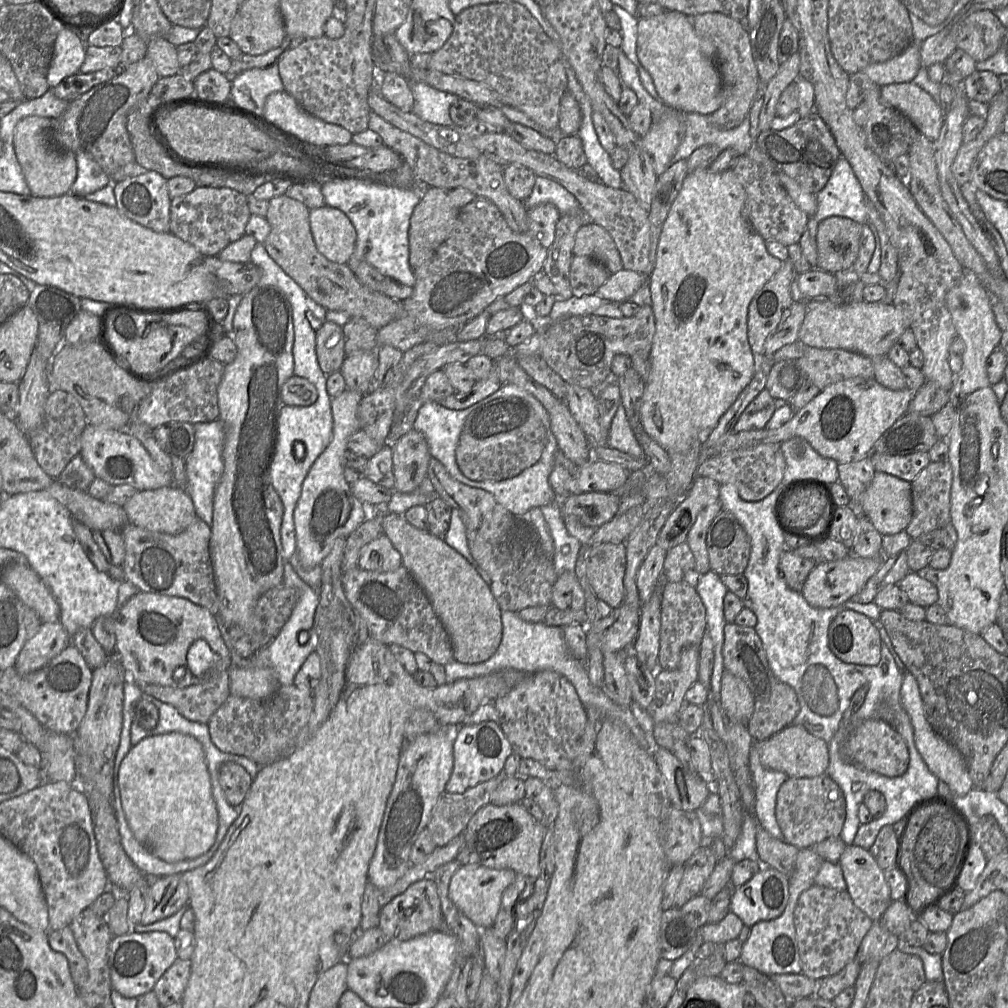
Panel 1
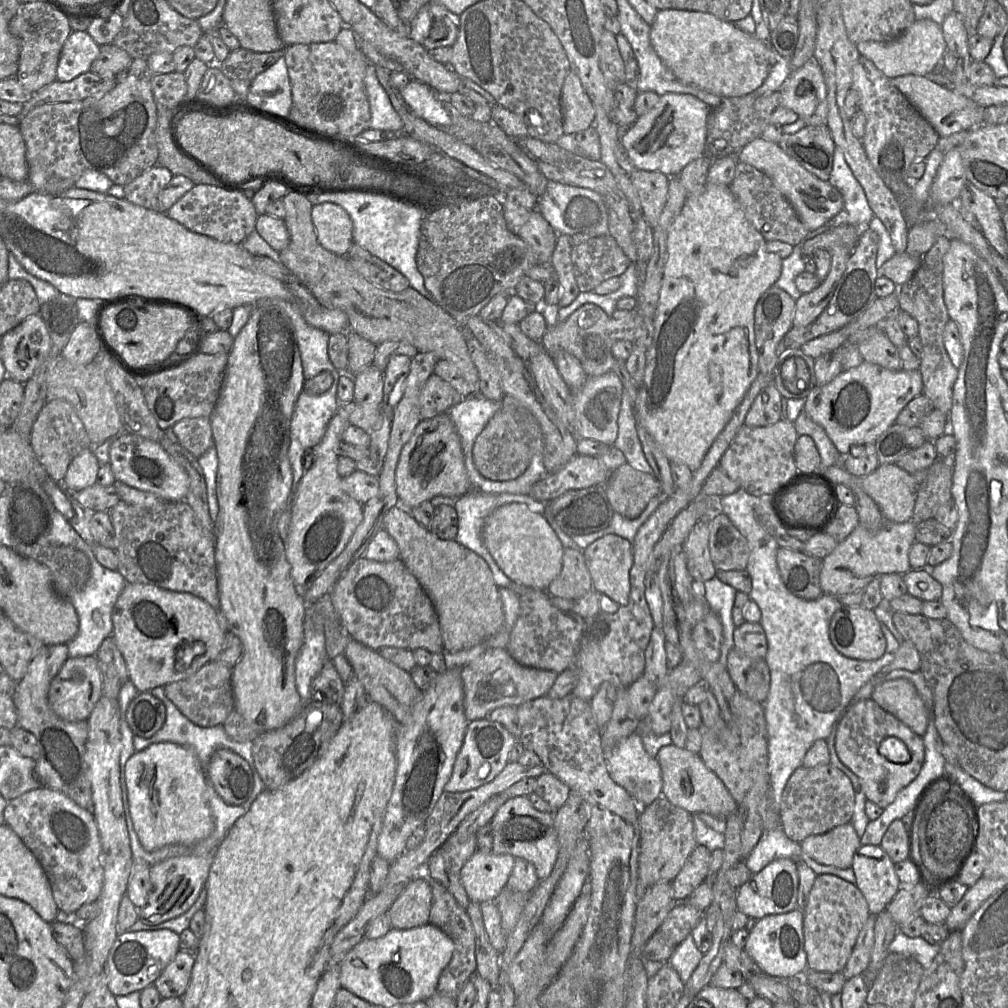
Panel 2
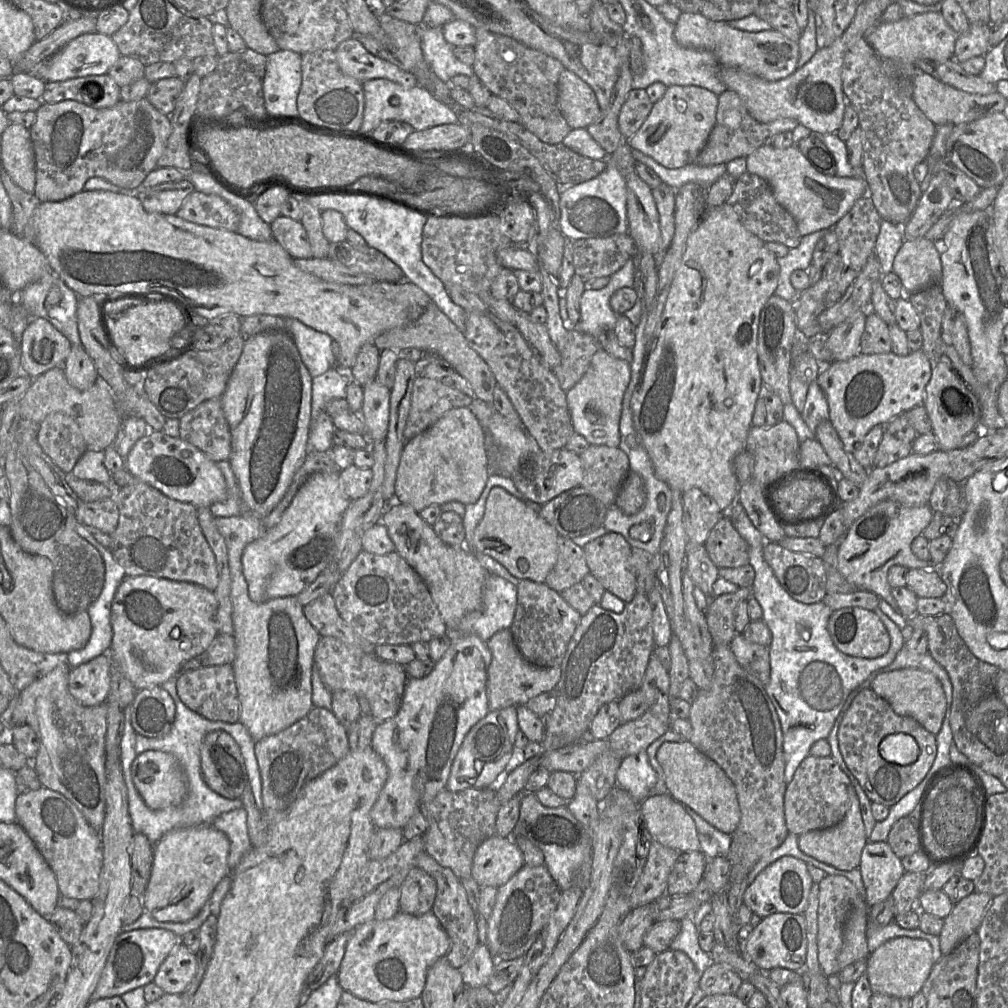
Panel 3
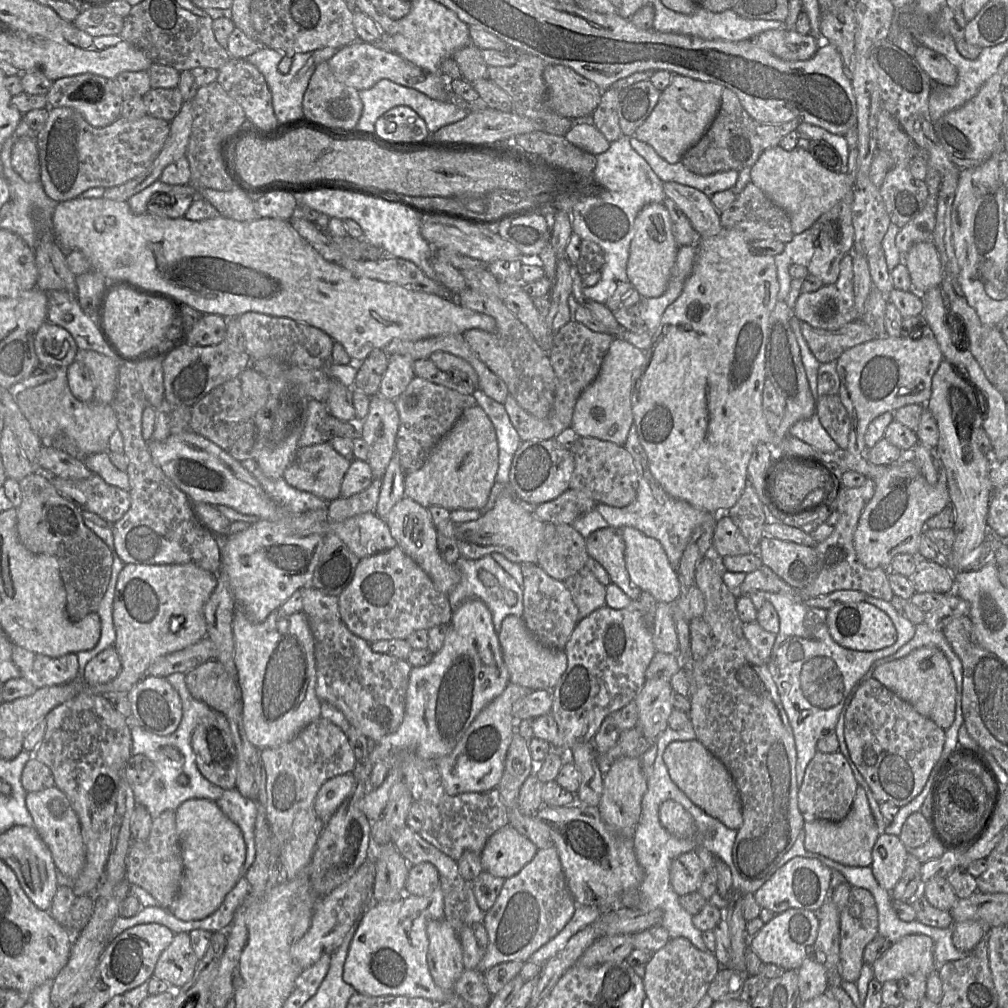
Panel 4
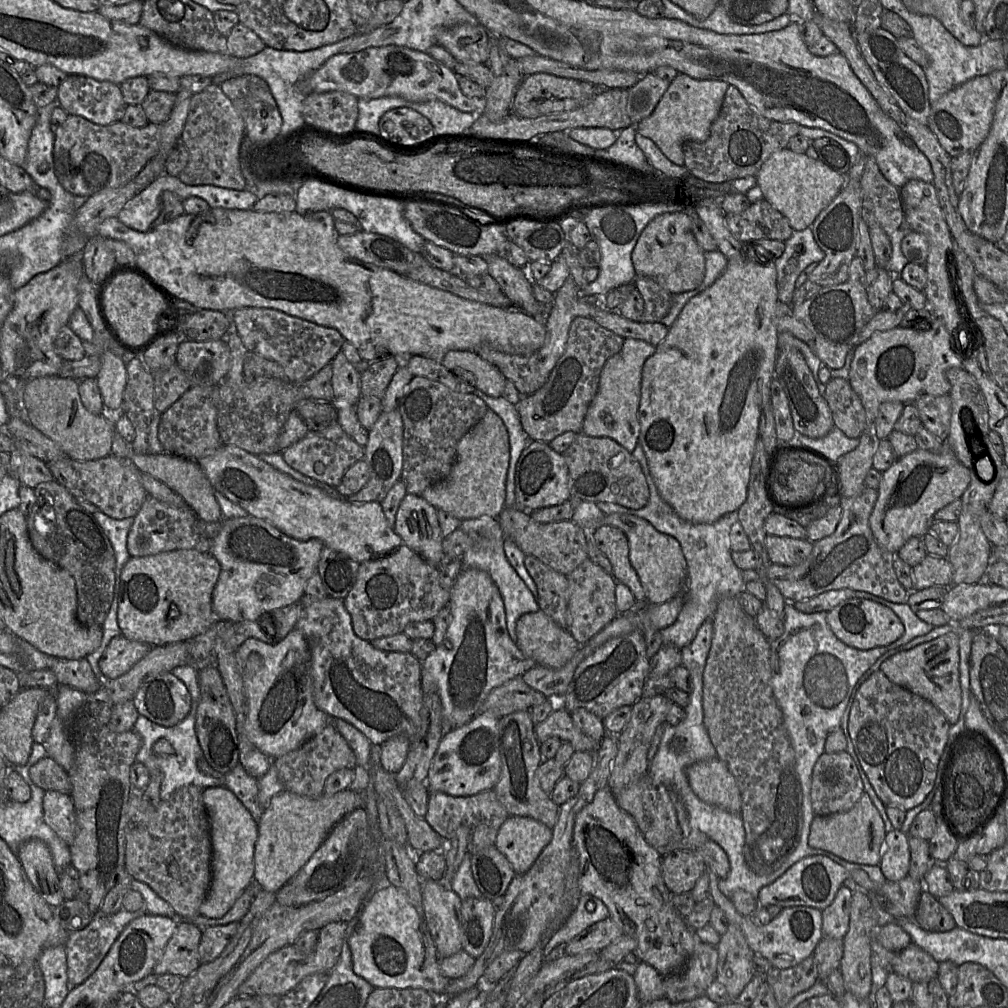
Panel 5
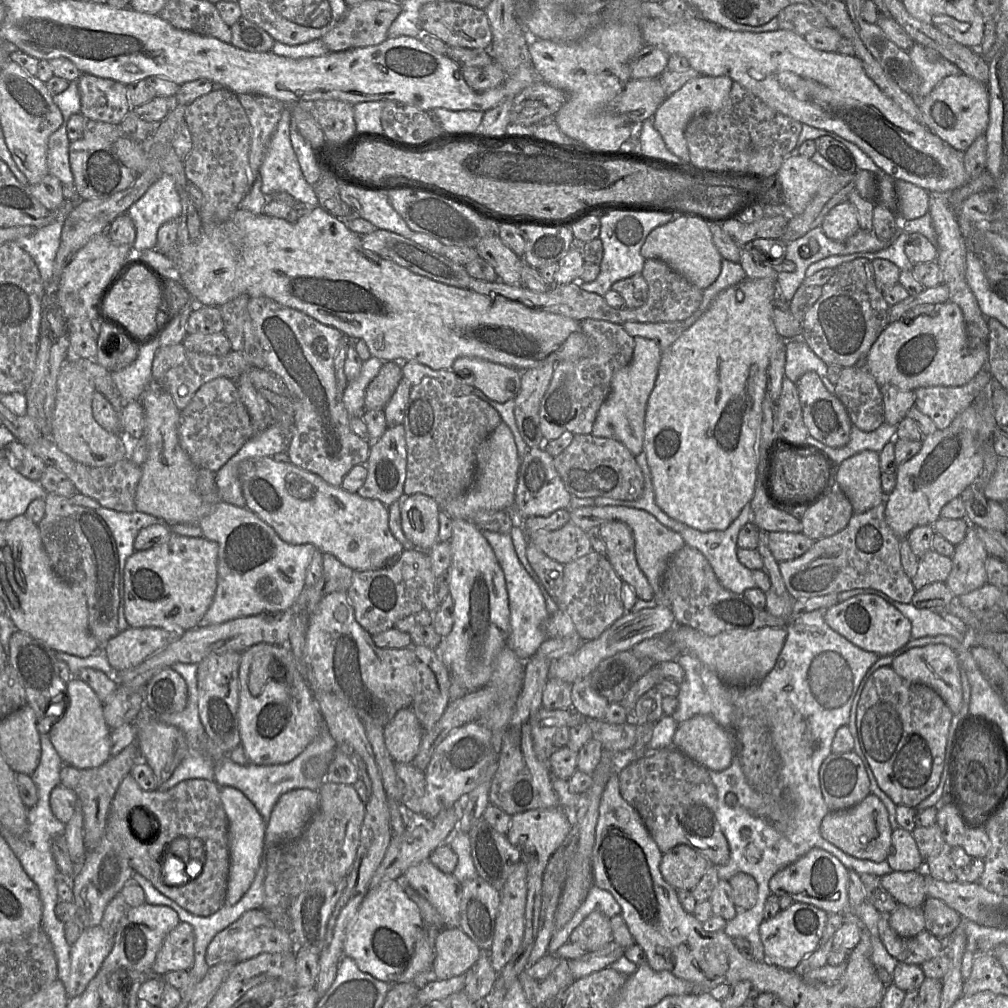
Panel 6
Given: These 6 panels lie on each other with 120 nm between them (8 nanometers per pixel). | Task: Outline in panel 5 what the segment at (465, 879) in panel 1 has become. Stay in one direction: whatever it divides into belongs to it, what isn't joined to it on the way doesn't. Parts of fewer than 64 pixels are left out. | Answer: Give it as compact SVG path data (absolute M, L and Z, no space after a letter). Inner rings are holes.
M510 816L498 830L494 845L508 859L515 875L526 873L550 843L553 829L523 816Z

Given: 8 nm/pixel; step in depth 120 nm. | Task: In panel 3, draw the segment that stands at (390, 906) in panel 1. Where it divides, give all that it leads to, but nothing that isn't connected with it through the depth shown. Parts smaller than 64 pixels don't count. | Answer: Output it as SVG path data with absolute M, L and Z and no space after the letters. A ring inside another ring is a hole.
M414 867L400 886L399 911L421 916L432 910L436 881L424 870Z

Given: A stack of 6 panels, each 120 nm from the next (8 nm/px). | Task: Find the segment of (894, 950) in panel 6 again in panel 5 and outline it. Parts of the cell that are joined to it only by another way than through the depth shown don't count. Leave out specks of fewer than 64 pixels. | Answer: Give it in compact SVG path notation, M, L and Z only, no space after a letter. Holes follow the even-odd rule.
M910 943L896 954L891 971L916 983L936 977L939 964L929 953Z

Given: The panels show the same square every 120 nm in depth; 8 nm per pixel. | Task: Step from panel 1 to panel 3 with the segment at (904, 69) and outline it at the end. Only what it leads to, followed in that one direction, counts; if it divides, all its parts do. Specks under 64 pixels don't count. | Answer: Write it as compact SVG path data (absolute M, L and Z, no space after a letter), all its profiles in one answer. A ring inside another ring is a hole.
M926 12L903 17L896 22L878 23L865 39L880 59L894 59L907 64L928 60L933 64L952 59L958 34L945 21L941 12Z

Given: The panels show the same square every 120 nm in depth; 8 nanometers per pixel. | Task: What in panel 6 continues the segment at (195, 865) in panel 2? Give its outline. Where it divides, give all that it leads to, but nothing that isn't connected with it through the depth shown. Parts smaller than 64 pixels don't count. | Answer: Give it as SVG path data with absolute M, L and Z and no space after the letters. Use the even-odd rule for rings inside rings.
M223 786L220 799L228 819L230 869L226 905L234 905L250 888L264 853L266 823L254 804L238 789Z

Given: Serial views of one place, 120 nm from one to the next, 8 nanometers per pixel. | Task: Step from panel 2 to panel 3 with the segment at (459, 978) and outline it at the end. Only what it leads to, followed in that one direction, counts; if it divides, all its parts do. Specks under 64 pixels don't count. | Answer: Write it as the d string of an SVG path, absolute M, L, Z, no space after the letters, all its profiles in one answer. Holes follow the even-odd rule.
M425 851L416 858L415 866L427 872L436 881L436 896L431 911L450 940L450 949L446 958L452 967L459 969L470 959L479 944L476 916L468 902L466 891L451 869L439 865Z

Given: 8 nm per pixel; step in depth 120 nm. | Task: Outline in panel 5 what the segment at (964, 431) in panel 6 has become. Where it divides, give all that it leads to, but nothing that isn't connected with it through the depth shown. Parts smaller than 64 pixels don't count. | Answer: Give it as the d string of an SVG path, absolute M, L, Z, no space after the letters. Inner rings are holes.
M945 441L939 452L917 448L898 458L889 469L882 472L877 489L878 499L869 519L877 543L883 549L897 554L910 538L924 537L935 522L935 513L960 499L969 483L969 469L959 462Z

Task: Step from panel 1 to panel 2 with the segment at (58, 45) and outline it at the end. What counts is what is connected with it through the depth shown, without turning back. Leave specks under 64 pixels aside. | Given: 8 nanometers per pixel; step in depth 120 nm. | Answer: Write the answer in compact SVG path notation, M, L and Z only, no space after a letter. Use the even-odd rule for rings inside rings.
M72 31L65 41L56 70L60 82L68 82L89 72L97 59L100 46L87 31Z

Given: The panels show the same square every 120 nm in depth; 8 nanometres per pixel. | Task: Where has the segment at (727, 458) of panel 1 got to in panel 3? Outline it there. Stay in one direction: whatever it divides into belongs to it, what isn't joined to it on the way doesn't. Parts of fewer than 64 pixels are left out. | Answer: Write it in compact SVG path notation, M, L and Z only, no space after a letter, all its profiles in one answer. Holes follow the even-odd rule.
M782 420L770 427L752 426L745 451L754 457L752 480L764 486L799 463L799 447L795 429Z

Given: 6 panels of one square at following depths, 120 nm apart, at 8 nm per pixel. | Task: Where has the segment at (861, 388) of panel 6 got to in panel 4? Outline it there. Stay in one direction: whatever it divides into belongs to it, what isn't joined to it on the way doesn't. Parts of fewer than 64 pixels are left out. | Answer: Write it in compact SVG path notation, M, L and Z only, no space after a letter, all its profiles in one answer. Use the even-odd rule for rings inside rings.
M839 395L818 397L816 415L827 433L837 443L839 449L846 450L849 444L851 421Z

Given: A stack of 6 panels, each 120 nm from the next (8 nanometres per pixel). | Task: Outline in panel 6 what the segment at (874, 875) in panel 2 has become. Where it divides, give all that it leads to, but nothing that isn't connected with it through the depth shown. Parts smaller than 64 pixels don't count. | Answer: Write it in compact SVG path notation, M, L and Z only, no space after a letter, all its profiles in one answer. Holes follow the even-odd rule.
M898 827L891 835L891 847L886 858L892 871L907 872L923 870L925 861L921 857L912 833Z

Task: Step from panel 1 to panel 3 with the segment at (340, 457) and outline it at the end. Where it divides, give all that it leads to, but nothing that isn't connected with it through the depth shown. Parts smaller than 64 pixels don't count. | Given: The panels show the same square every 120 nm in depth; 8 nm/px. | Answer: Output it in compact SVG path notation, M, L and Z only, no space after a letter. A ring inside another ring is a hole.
M317 472L298 489L279 523L253 542L242 554L242 572L250 599L262 603L269 599L300 594L323 572L333 558L342 517L350 501L344 496L339 473Z

